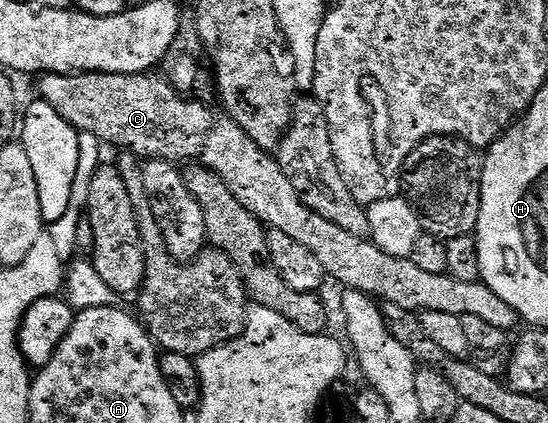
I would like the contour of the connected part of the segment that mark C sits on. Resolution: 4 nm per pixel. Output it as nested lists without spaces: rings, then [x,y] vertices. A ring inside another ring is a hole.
[[[156,72],[147,73],[47,73],[40,78],[41,93],[40,100],[51,105],[67,121],[74,126],[77,132],[90,133],[95,135],[106,146],[114,145],[117,151],[132,153],[138,159],[155,159],[172,163],[185,161],[202,165],[204,169],[209,169],[223,183],[227,183],[227,191],[255,215],[255,219],[262,225],[275,231],[283,231],[295,243],[307,247],[315,259],[319,259],[319,267],[323,267],[326,278],[338,281],[346,290],[365,293],[366,296],[376,299],[381,303],[395,303],[395,307],[403,307],[407,311],[415,314],[425,312],[443,312],[444,314],[462,317],[463,315],[476,315],[483,319],[483,323],[491,323],[491,327],[499,327],[506,331],[512,331],[519,325],[519,318],[516,311],[491,287],[487,287],[485,282],[477,280],[475,282],[463,282],[449,276],[448,272],[432,274],[423,271],[422,268],[415,267],[415,263],[408,257],[396,257],[387,255],[386,251],[381,251],[373,240],[368,236],[360,237],[351,235],[351,231],[343,231],[343,227],[335,227],[331,219],[323,219],[315,211],[303,203],[299,191],[291,187],[291,179],[283,175],[281,164],[277,161],[272,152],[260,149],[235,123],[224,113],[216,108],[208,109],[206,102],[201,99],[190,99],[188,96],[179,95],[177,90],[169,84],[164,76]]]

